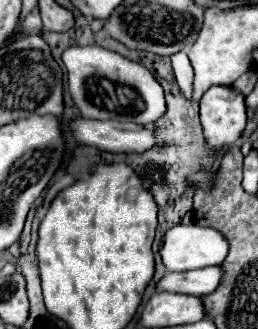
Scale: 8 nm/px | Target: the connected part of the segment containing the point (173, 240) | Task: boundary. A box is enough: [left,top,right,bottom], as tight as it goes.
[158,224,228,272]

